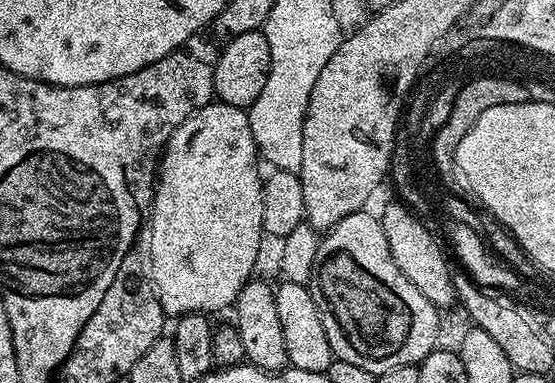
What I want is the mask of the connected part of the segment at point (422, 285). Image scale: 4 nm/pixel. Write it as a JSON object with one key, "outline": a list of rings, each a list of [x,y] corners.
{"outline":[[[394,200],[381,213],[381,221],[385,228],[385,240],[389,240],[389,252],[393,256],[393,264],[405,272],[405,277],[425,295],[437,308],[455,306],[455,283],[453,269],[447,263],[443,250],[439,247],[437,239],[431,235],[431,230],[419,219],[420,215],[415,210],[408,208],[402,201]]]}

